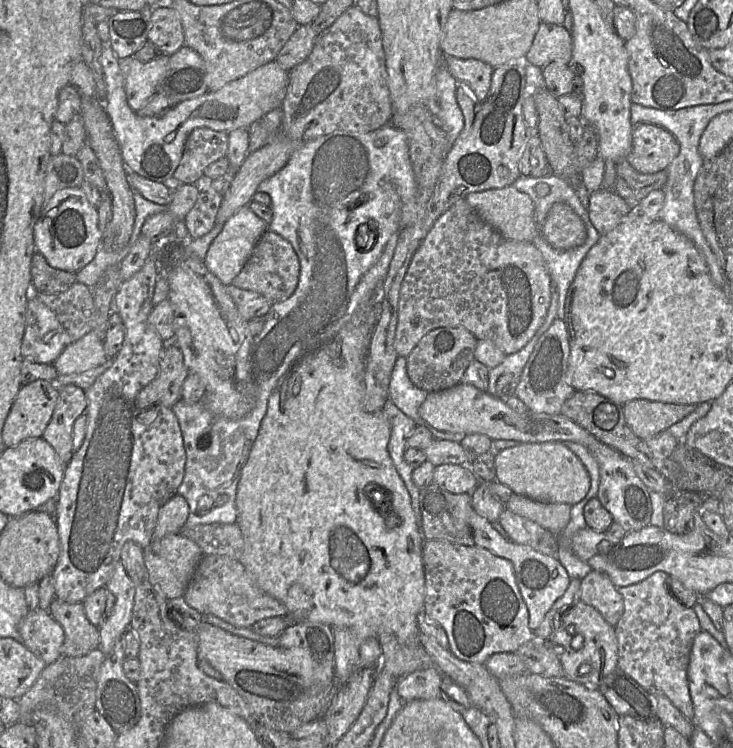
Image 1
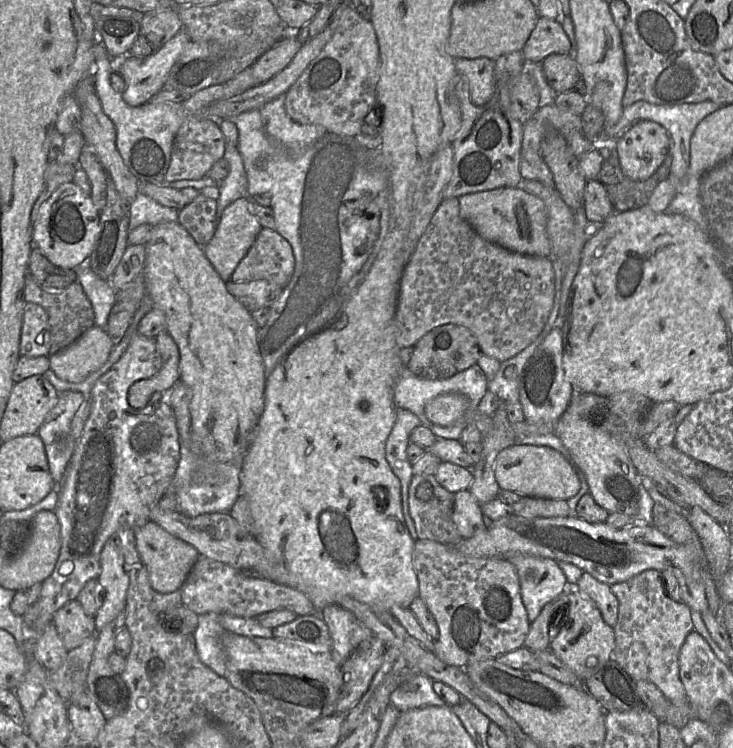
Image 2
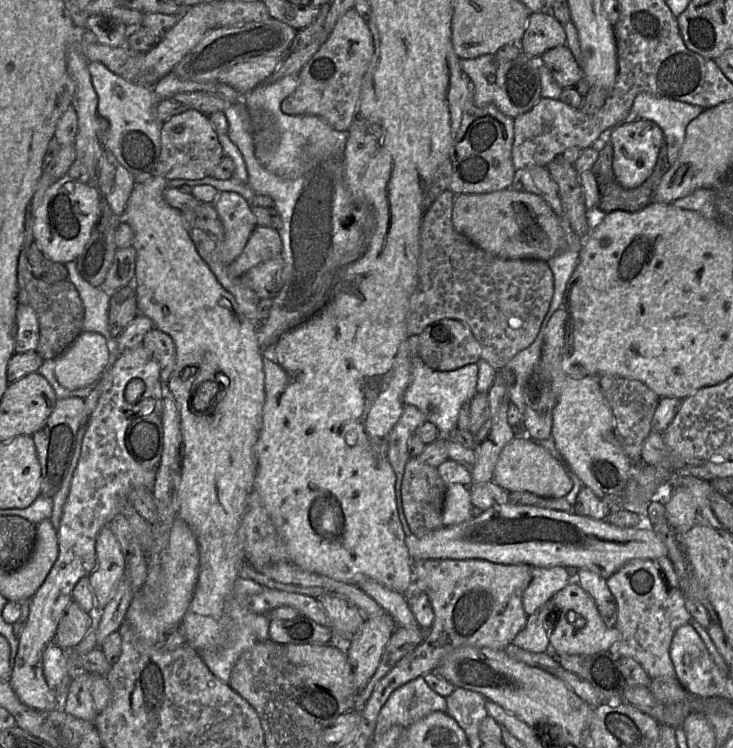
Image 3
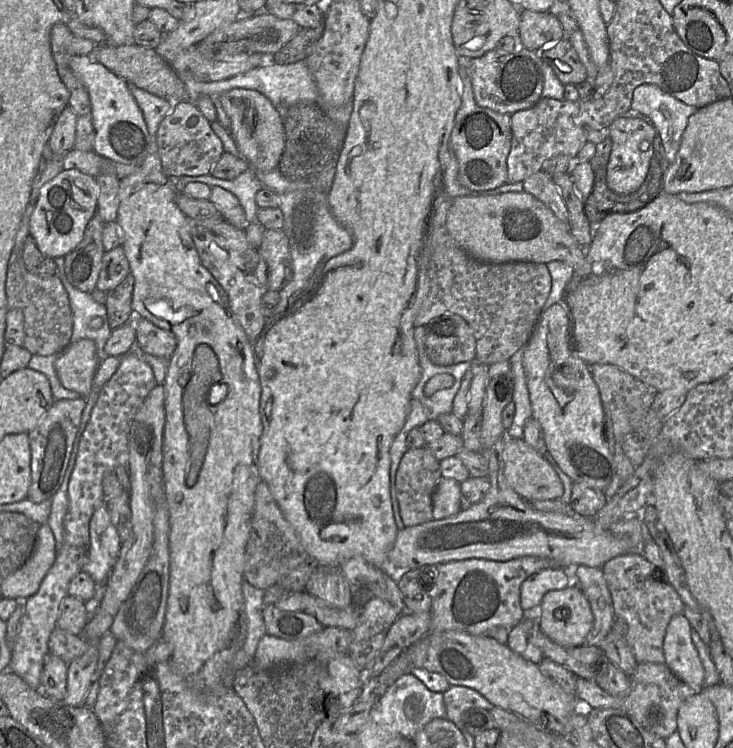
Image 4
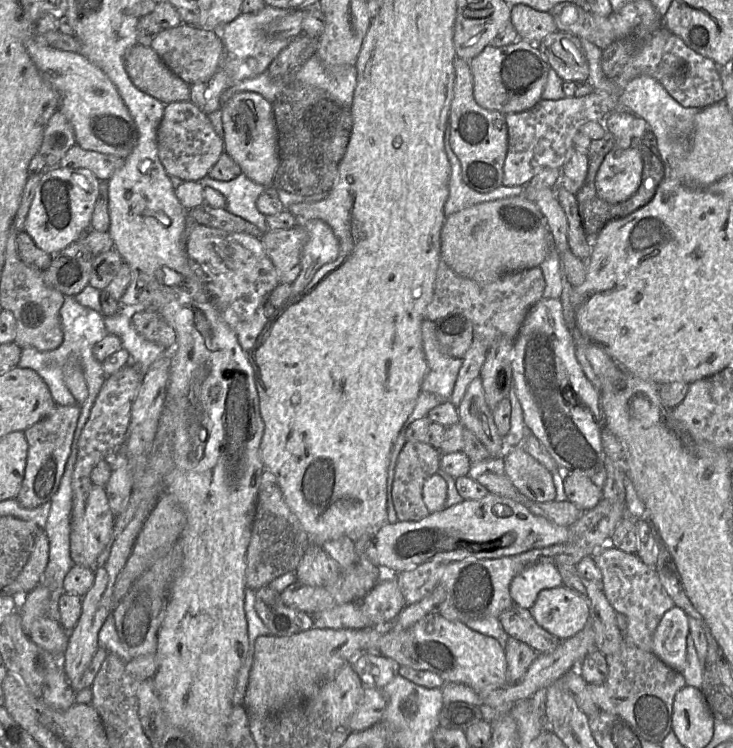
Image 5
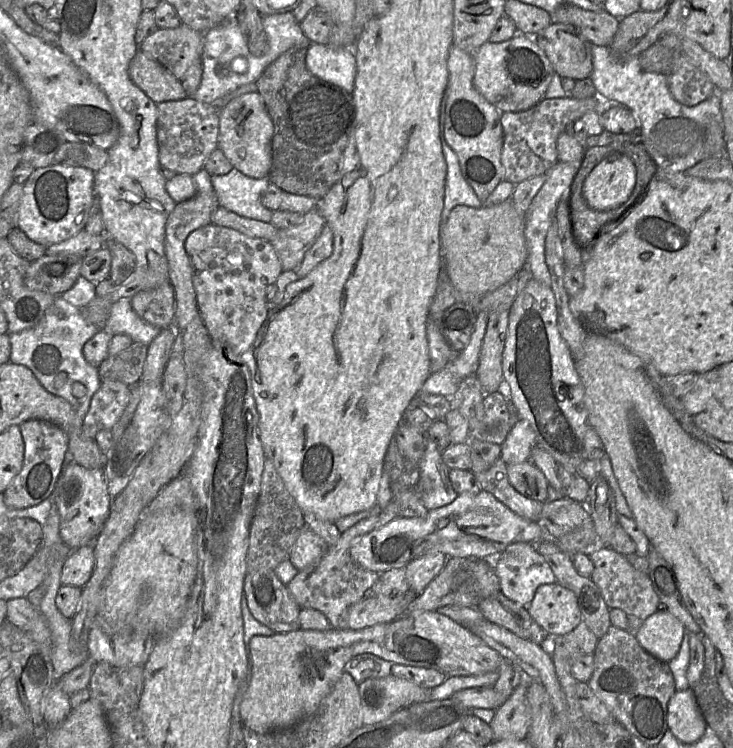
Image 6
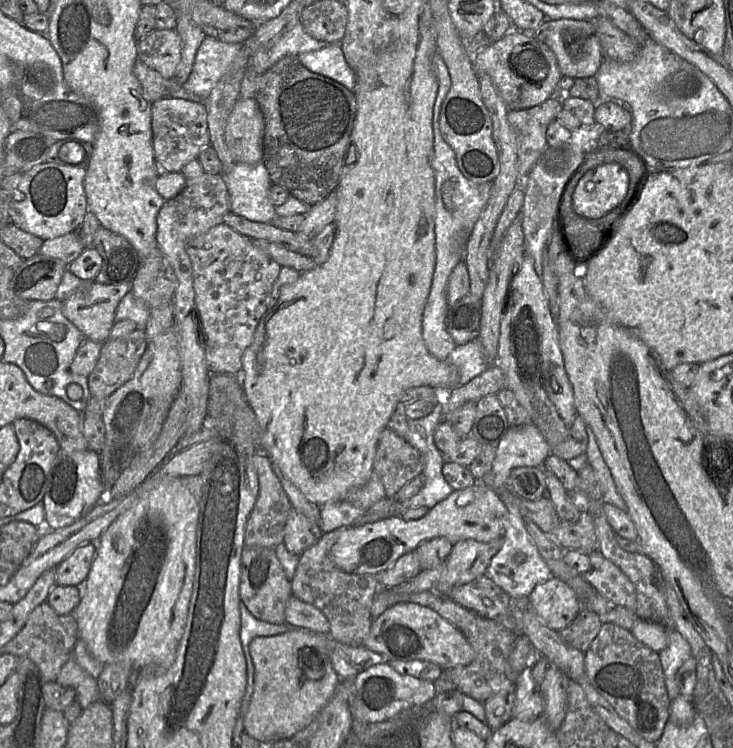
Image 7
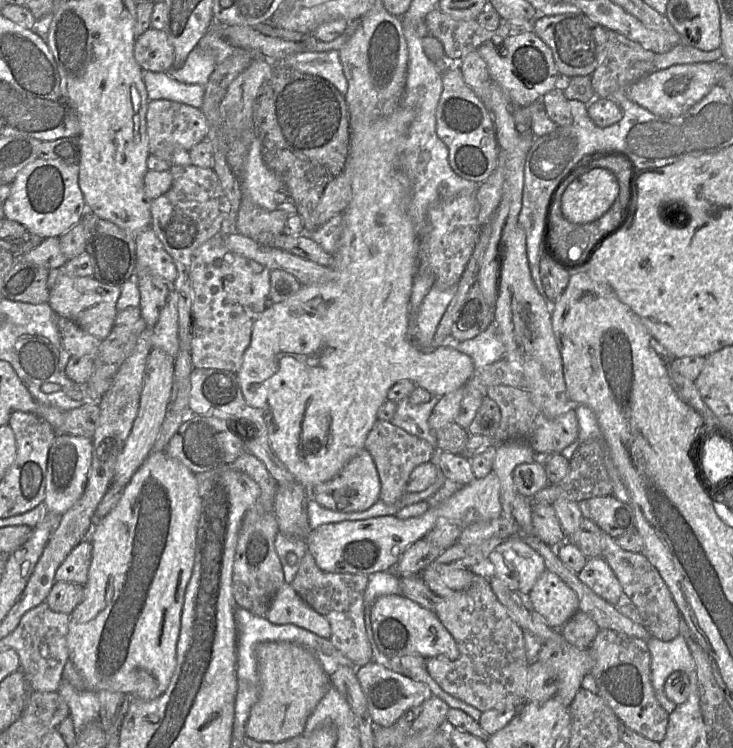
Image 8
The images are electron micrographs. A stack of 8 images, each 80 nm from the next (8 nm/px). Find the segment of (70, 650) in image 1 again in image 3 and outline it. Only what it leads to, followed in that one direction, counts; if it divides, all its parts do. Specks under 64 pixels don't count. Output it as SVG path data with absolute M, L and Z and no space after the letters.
M73 600L61 614L55 642L62 649L72 649L83 640L92 624L91 615Z

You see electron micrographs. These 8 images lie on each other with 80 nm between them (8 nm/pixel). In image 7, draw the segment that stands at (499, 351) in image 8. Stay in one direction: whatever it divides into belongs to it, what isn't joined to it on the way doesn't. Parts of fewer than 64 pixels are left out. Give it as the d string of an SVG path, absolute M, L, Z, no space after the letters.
M479 336L468 343L456 345L446 360L458 369L459 381L457 386L468 383L491 365L483 352Z

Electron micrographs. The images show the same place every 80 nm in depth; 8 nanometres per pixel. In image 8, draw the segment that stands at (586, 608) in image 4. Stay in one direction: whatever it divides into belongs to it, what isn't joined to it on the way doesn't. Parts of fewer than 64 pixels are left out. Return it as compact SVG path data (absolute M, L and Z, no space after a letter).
M548 569L537 579L529 596L535 610L553 629L561 629L579 610L575 591Z

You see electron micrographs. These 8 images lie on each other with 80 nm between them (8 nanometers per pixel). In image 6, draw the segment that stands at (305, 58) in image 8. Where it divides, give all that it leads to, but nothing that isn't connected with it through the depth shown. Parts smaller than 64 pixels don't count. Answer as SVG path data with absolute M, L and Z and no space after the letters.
M313 43L306 52L306 67L318 78L335 84L348 93L353 92L356 78L353 48Z

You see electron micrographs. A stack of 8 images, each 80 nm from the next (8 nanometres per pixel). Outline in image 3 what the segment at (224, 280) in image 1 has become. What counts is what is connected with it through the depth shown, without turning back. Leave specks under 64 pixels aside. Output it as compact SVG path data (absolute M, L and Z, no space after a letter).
M219 192L212 203L223 225L224 239L219 260L226 266L242 253L252 231L257 226L251 205L235 192Z

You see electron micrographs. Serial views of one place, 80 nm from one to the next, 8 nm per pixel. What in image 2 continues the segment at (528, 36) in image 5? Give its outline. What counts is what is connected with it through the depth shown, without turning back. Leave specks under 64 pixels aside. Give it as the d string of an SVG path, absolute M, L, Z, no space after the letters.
M539 17L522 49L527 63L542 63L551 54L571 54L572 46L558 20Z

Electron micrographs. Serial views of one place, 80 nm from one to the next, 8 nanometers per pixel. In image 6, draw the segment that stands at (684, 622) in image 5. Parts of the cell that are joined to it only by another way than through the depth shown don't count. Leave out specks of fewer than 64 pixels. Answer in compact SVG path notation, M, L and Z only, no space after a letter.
M660 608L643 622L635 637L647 652L668 663L677 655L685 631L678 618Z

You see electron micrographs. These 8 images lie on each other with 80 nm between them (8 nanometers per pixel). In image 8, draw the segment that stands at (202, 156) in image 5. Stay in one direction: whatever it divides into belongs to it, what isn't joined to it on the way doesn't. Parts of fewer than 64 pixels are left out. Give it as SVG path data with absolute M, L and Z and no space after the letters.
M167 99L150 101L146 120L150 152L154 155L160 145L189 151L209 134L201 108Z

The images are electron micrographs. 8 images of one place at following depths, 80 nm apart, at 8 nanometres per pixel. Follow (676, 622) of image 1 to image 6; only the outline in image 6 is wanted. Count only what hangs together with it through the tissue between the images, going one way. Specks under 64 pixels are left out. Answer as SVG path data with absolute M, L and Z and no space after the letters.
M596 546L589 553L594 565L590 576L599 588L607 606L623 610L629 621L629 631L635 636L643 622L652 614L663 608L656 594L649 574L636 570L623 555L610 546Z

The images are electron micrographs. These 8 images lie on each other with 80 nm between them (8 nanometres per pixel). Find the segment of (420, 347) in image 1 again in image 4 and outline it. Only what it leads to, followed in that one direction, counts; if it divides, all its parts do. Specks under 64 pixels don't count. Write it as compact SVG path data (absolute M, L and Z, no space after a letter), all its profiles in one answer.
M445 314L426 325L425 350L439 366L473 362L476 339L468 322L458 314Z

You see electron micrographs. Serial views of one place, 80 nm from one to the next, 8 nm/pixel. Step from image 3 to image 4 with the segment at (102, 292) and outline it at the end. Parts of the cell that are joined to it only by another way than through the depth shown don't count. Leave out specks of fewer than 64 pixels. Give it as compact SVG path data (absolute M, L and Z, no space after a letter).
M56 259L57 276L62 281L69 297L73 318L71 343L90 339L96 345L100 362L106 357L104 346L112 333L109 327L105 304L96 302L90 293L73 287L66 279L62 259Z

